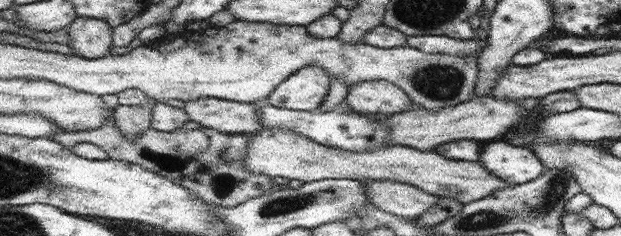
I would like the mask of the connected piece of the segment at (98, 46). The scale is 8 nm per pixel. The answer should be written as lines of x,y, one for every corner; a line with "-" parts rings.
75,17
69,25
69,43
75,57
83,59
101,59
109,55
109,47
113,45
113,31
103,19
95,17

